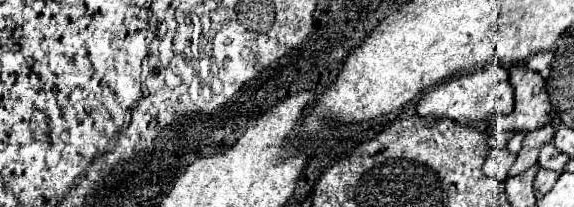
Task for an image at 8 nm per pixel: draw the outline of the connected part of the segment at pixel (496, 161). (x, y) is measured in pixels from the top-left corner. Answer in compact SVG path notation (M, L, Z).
M490 149L486 163L484 163L484 173L492 179L504 181L508 177L508 169L516 161L516 155L510 153L508 149Z

